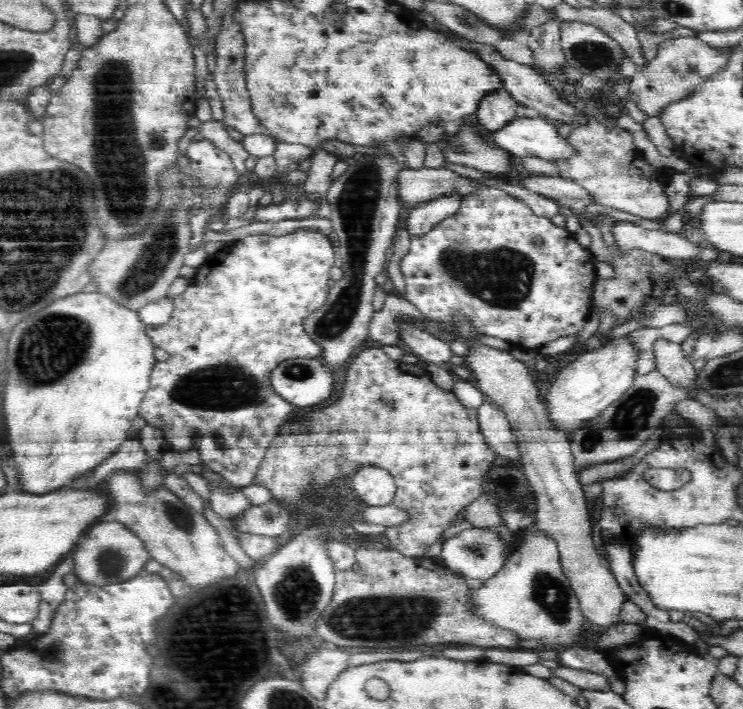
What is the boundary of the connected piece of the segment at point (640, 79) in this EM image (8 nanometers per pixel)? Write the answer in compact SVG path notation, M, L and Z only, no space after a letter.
M698 37L669 41L658 48L656 57L648 61L644 68L636 69L629 90L632 90L637 107L642 112L649 117L657 116L658 111L663 110L674 99L690 96L690 92L694 92L703 80L708 80L715 72L722 72L722 68L726 68L727 60L726 51L710 49L710 46Z

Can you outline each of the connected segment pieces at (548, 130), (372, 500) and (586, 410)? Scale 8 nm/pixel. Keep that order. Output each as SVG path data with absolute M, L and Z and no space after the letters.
M543 116L518 117L500 130L490 131L495 144L506 148L515 156L538 157L546 160L570 159L577 148L568 139L560 137L558 127L546 122Z
M377 466L360 467L352 478L352 491L368 506L387 506L393 502L397 485L392 475Z
M625 336L616 339L605 339L604 346L598 349L587 349L578 355L576 360L564 367L553 379L548 394L544 396L546 415L557 432L578 431L581 424L590 418L596 418L602 410L618 400L627 388L630 388L636 373L636 361L639 350Z

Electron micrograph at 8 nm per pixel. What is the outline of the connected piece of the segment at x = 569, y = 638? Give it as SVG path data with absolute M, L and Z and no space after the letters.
M536 527L517 532L511 540L514 552L496 575L483 582L474 592L478 616L506 628L521 637L530 637L539 644L578 646L582 642L585 616L579 607L568 577L561 566L561 554L554 536Z

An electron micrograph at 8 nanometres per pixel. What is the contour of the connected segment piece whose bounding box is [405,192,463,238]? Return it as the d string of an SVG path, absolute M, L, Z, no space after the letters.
M450 192L414 207L405 220L405 226L411 238L430 232L438 221L458 212L462 198L461 194Z

